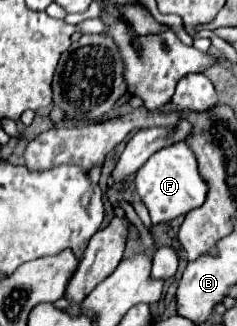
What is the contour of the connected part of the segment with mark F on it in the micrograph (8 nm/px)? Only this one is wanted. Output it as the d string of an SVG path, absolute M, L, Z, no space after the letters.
M183 141L151 155L149 161L143 165L143 169L137 171L135 185L141 201L149 209L153 225L169 223L181 215L187 215L191 209L201 207L209 191L209 185L199 173L199 165L193 151Z

